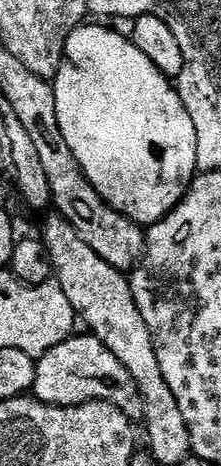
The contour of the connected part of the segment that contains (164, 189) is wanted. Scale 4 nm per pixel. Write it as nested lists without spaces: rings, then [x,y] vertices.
[[[94,24],[79,26],[69,36],[69,40],[63,49],[64,61],[60,62],[59,70],[53,79],[55,87],[55,99],[57,100],[57,124],[61,128],[61,136],[65,136],[65,144],[69,144],[69,152],[75,157],[75,162],[83,169],[83,174],[91,182],[91,187],[102,196],[105,202],[121,212],[129,220],[133,220],[138,226],[150,228],[153,223],[159,222],[175,205],[180,202],[191,182],[197,177],[199,165],[197,164],[197,128],[193,128],[193,119],[189,112],[185,112],[185,104],[181,100],[178,89],[173,85],[172,79],[167,78],[155,67],[153,60],[141,52],[130,38],[118,35],[107,27]]]

